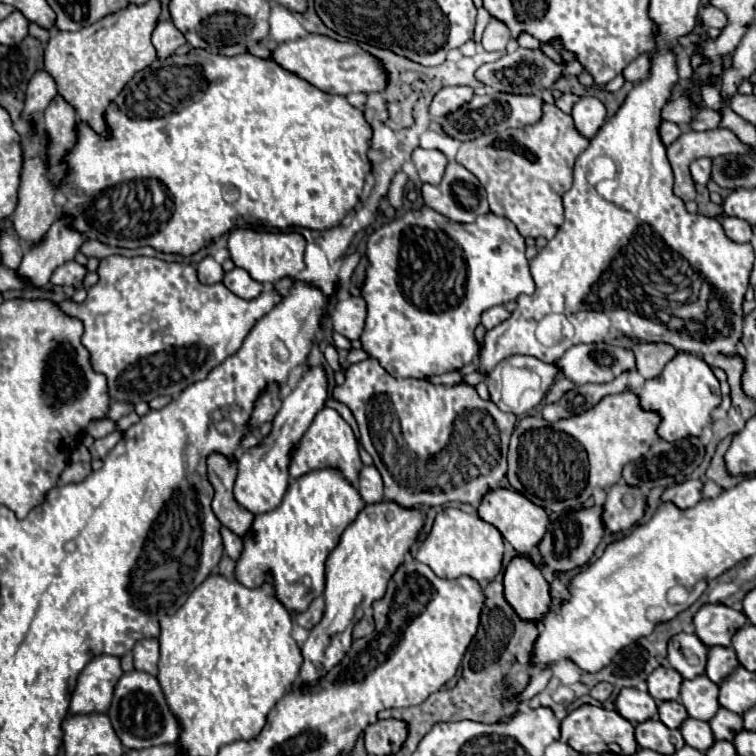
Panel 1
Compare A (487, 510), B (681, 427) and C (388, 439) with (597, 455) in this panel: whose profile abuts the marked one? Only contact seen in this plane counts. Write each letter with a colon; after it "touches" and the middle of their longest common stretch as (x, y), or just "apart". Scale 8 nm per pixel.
A: touches (530, 500)
B: touches (653, 410)
C: touches (508, 448)

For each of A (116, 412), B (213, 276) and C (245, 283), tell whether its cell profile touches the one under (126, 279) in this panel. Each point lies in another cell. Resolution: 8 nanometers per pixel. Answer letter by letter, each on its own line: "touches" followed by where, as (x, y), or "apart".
A: touches (124, 400)
B: touches (202, 282)
C: touches (240, 296)

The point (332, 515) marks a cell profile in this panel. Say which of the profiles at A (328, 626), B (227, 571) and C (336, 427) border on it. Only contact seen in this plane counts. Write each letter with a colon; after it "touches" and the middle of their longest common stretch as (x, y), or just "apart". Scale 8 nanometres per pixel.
A: touches (335, 547)
B: touches (233, 571)
C: touches (326, 468)

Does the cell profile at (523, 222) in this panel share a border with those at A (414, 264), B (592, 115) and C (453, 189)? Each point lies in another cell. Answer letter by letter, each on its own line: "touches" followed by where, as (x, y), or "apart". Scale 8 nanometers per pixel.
A: touches (509, 220)
B: touches (577, 128)
C: touches (474, 175)

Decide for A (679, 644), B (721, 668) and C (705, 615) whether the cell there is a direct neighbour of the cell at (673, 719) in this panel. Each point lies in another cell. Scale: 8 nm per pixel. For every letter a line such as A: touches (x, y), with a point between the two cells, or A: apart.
A: apart
B: apart
C: apart

